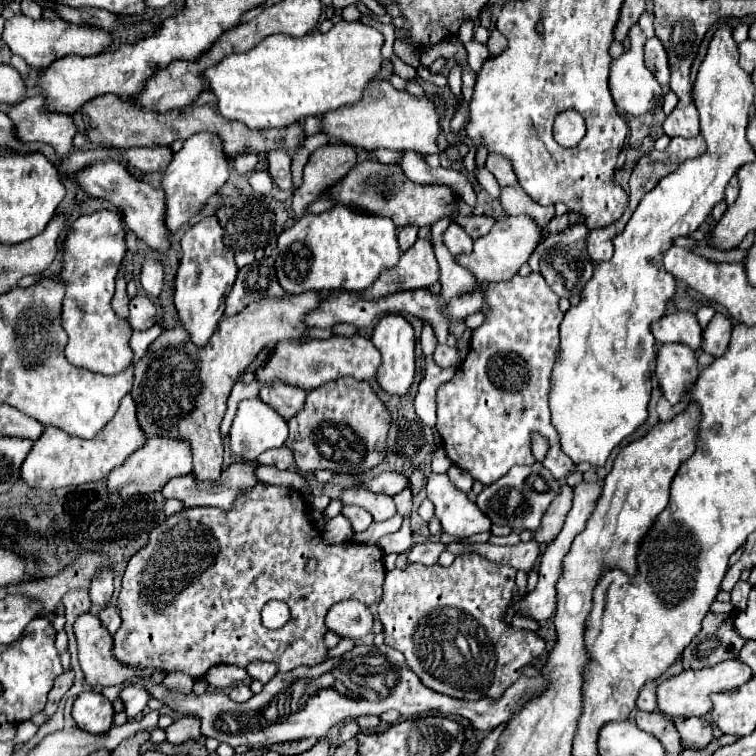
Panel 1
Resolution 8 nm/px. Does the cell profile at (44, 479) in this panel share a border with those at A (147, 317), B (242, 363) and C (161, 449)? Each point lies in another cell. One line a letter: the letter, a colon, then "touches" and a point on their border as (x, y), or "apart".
A: apart
B: touches (135, 417)
C: touches (125, 460)

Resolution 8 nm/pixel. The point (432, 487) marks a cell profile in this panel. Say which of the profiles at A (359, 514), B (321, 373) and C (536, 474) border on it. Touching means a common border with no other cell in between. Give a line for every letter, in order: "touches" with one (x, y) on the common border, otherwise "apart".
A: apart
B: apart
C: touches (483, 513)

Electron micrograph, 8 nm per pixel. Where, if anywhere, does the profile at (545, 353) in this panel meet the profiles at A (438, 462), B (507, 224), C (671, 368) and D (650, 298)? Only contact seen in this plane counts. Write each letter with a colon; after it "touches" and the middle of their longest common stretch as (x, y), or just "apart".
A: touches (446, 454)
B: touches (501, 280)
C: apart
D: touches (547, 396)

